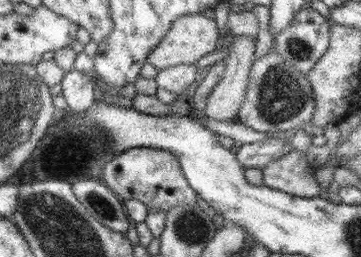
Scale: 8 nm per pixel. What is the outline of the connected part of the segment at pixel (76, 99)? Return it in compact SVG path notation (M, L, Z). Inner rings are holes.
M71 69L63 75L60 82L67 112L82 113L96 100L96 84L91 74Z

